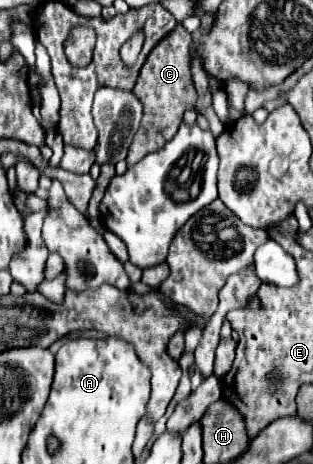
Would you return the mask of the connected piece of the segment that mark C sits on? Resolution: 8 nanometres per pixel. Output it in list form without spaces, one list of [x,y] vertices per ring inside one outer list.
[[[179,26],[177,30],[167,34],[167,38],[163,38],[159,46],[155,46],[155,50],[151,50],[147,62],[143,64],[139,80],[133,88],[135,96],[143,104],[143,120],[127,154],[129,166],[139,162],[149,152],[159,150],[167,140],[171,140],[179,124],[183,122],[183,112],[195,108],[197,90],[191,78],[191,58],[193,58],[191,44],[193,44],[191,34],[183,26]]]

